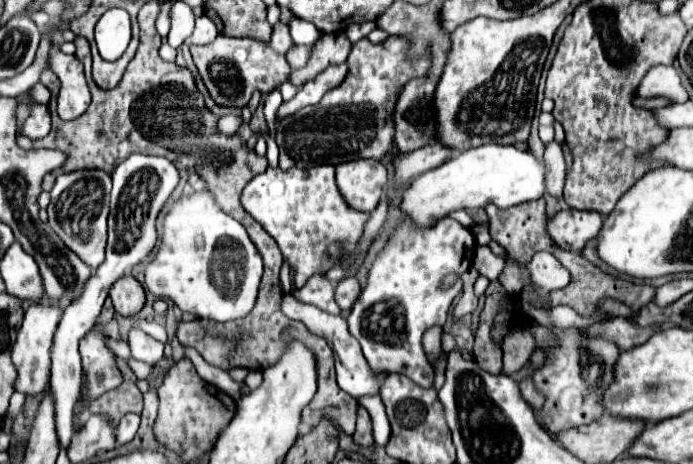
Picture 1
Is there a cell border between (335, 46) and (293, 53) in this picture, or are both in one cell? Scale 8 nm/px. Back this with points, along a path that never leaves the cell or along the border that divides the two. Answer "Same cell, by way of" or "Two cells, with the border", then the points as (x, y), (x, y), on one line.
Two cells, with the border (292, 70), (301, 70), (302, 68), (306, 68), (308, 62), (311, 60), (314, 45)

